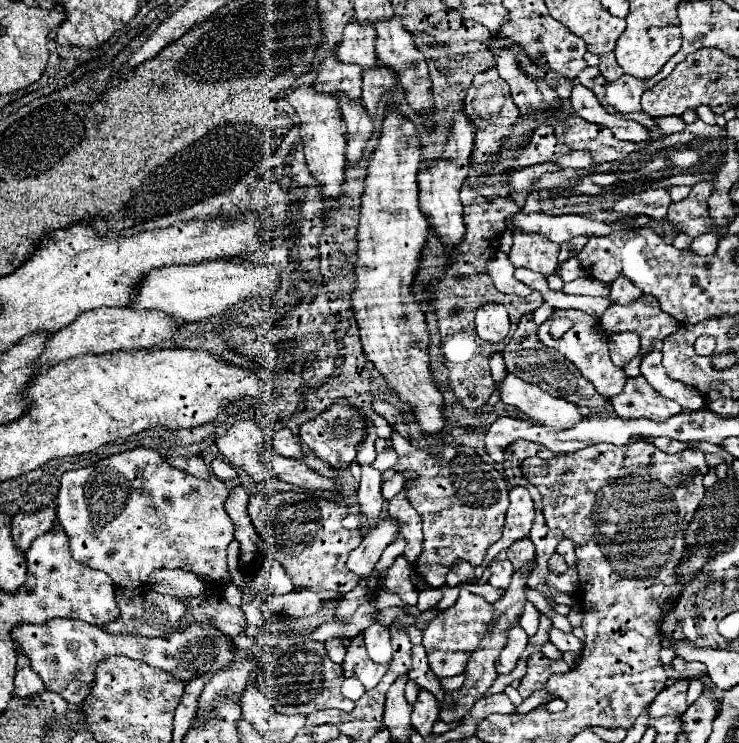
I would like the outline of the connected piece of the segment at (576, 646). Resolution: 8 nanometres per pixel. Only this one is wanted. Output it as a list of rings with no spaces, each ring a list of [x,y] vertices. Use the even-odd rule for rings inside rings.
[[[552,627],[550,641],[552,641],[562,653],[566,653],[566,651],[580,653],[580,651],[582,651],[582,643],[580,643],[580,639],[578,639],[574,633],[564,633],[564,631],[556,629],[556,627]]]

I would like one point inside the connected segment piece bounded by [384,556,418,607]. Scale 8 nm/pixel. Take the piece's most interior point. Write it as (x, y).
(398, 579)

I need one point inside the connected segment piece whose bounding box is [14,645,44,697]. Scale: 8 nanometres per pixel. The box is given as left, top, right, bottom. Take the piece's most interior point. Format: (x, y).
(26, 683)

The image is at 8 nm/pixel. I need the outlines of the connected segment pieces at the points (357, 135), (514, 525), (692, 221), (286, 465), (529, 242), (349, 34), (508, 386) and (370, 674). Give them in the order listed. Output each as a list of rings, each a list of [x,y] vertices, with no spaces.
[[[338,93],[338,103],[340,103],[342,119],[346,121],[346,127],[348,127],[346,159],[348,159],[348,165],[358,165],[358,161],[362,159],[362,153],[364,153],[366,141],[372,137],[374,125],[372,125],[372,119],[368,117],[366,109],[356,101],[350,101],[344,93]]]
[[[514,487],[510,491],[510,507],[508,507],[508,513],[506,513],[506,525],[504,525],[504,533],[502,533],[502,539],[496,541],[484,555],[484,563],[482,565],[476,565],[474,567],[474,575],[476,579],[480,579],[482,571],[488,567],[488,563],[502,551],[502,549],[508,549],[514,541],[526,537],[530,533],[530,527],[532,527],[532,521],[534,521],[534,503],[532,503],[532,497],[528,493],[526,487]]]
[[[704,181],[692,187],[692,193],[668,207],[668,221],[682,233],[698,237],[702,233],[716,233],[712,217],[708,213],[708,197],[712,193],[712,183]]]
[[[266,451],[264,459],[272,463],[272,469],[280,481],[286,481],[296,487],[304,487],[308,491],[332,491],[332,493],[340,491],[340,487],[334,485],[332,479],[318,475],[314,469],[310,469],[298,459],[286,459],[276,451]]]
[[[514,233],[510,261],[516,267],[526,267],[542,275],[550,275],[558,267],[560,245],[554,245],[538,233]]]
[[[354,21],[344,29],[344,41],[340,43],[336,57],[342,63],[354,63],[362,69],[372,69],[378,65],[374,41],[376,29],[372,25],[360,25],[358,21]]]
[[[506,373],[500,393],[502,393],[502,401],[506,405],[512,405],[512,407],[524,411],[530,419],[534,419],[542,425],[548,425],[556,431],[578,425],[584,419],[584,415],[580,413],[580,409],[576,405],[572,405],[564,399],[556,399],[556,397],[544,393],[540,387],[526,383],[512,373]]]
[[[354,637],[348,645],[348,653],[346,653],[346,659],[342,663],[342,669],[344,669],[344,675],[346,677],[356,677],[360,679],[360,683],[366,687],[366,689],[372,689],[378,685],[378,681],[382,679],[382,675],[388,671],[386,665],[378,665],[374,661],[368,659],[368,653],[366,653],[366,645],[364,645],[364,637]]]

